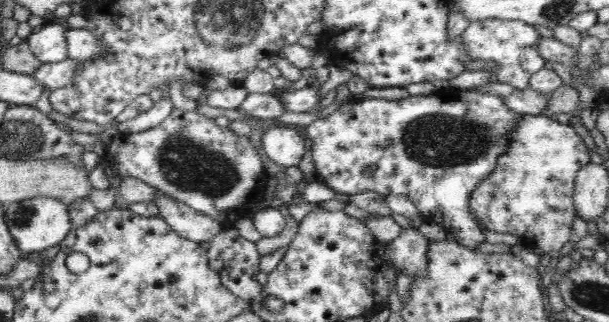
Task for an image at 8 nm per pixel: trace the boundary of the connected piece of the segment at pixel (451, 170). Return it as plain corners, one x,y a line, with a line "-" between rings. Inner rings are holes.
449,89
398,101
362,99
353,104
349,102
340,105
328,117
316,119
305,130
312,141
312,161
321,181
328,187
348,197
363,191
375,191
384,196
404,195
425,221
441,225
447,233
457,237
460,245
475,250
476,245
486,240
484,231
472,219
471,191
492,173
497,159
508,149
510,135
522,117
508,110
504,98
498,95
-
364,167
374,167
374,172
364,176

